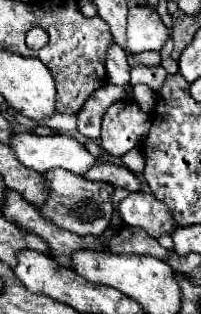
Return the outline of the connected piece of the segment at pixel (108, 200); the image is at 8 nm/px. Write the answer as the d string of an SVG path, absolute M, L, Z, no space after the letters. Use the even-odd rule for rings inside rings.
M50 169L42 177L44 177L42 185L48 189L48 199L44 205L38 207L38 211L48 221L52 221L60 229L72 231L80 237L86 237L86 235L100 237L110 227L110 219L114 213L114 209L112 209L114 187L110 183L88 181L82 175L76 175L76 173L64 171L64 169Z

